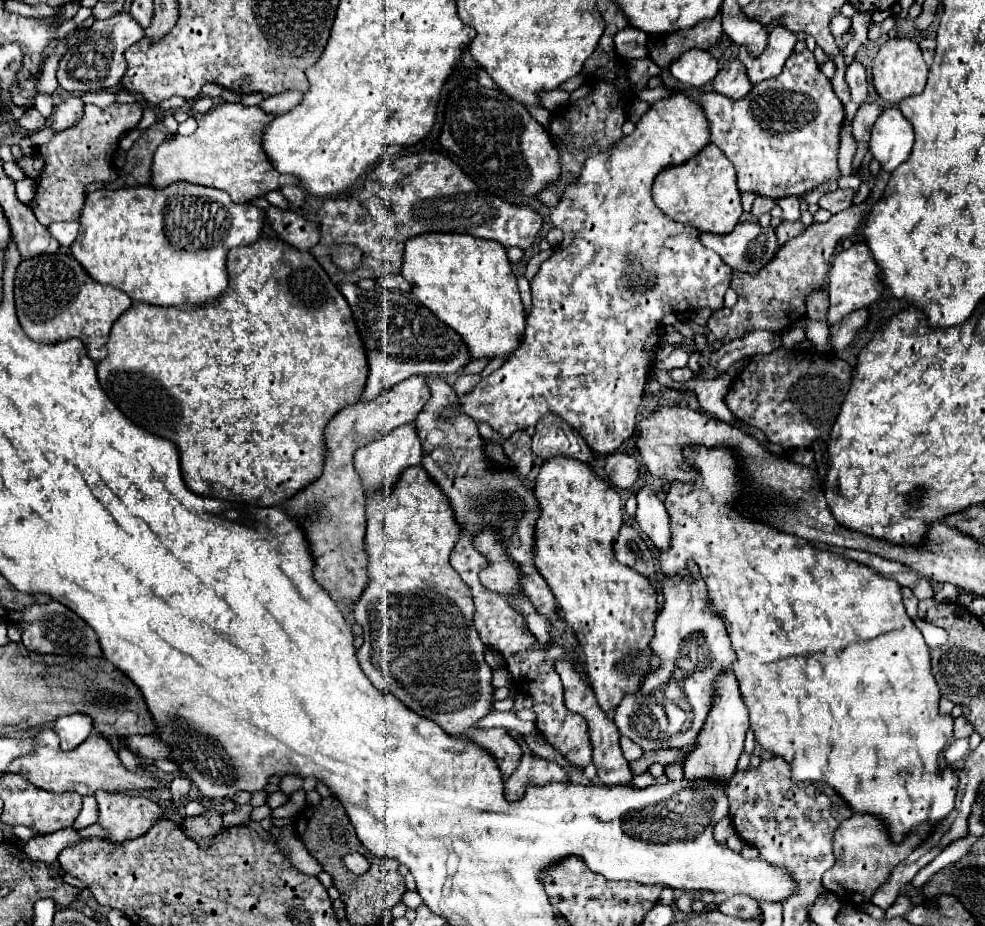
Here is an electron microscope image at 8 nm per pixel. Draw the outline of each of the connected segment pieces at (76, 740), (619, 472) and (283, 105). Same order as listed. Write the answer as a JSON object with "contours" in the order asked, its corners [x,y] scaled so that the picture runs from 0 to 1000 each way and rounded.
{"contours":[[[[70,771],[70,773],[64,773],[64,775],[56,778],[54,788],[58,790],[58,795],[62,799],[62,808],[64,810],[74,810],[90,797],[90,793],[94,788],[94,782],[92,782],[90,773]]],[[[618,490],[614,492],[614,503],[612,503],[618,521],[626,527],[641,527],[645,518],[649,516],[649,501],[645,495],[639,490]]],[[[297,97],[297,99],[285,99],[281,104],[273,104],[267,108],[265,117],[269,121],[277,121],[277,123],[287,123],[287,121],[293,121],[295,117],[299,117],[299,112],[304,112],[304,108],[308,106],[308,102],[304,97]]]]}

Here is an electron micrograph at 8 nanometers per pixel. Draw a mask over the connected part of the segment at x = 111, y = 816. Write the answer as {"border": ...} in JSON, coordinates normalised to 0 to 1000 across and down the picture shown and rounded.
{"border":[[[101,853],[101,855],[96,855],[96,862],[98,862],[98,868],[101,868],[101,886],[98,886],[98,890],[111,898],[111,909],[127,909],[127,907],[133,907],[133,905],[141,905],[165,880],[180,888],[180,890],[185,890],[186,886],[188,886],[177,874],[163,873],[159,866],[155,866],[151,862],[145,862],[145,860],[111,857],[107,853]]]}

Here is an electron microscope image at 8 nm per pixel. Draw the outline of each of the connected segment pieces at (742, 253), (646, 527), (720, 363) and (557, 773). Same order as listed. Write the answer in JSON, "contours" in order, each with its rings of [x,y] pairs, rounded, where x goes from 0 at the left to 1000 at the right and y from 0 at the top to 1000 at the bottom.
{"contours":[[[[752,240],[740,253],[712,253],[712,263],[732,276],[732,281],[752,294],[771,294],[791,270],[787,248],[766,240]]],[[[659,523],[647,529],[647,557],[645,559],[651,572],[663,583],[663,587],[669,594],[677,594],[679,581],[681,581],[679,555]]],[[[766,356],[760,363],[742,367],[738,371],[734,371],[730,378],[726,378],[726,382],[722,384],[722,393],[730,402],[736,402],[744,391],[748,391],[752,387],[760,387],[766,382],[781,382],[793,374],[795,374],[793,361],[779,359],[779,356]]],[[[533,814],[529,819],[525,834],[513,844],[513,860],[515,860],[515,864],[527,864],[527,860],[531,860],[531,855],[535,853],[537,847],[551,849],[551,847],[559,847],[559,844],[576,847],[578,840],[576,840],[574,832],[570,827],[565,827],[563,823],[551,821],[543,814]]]]}

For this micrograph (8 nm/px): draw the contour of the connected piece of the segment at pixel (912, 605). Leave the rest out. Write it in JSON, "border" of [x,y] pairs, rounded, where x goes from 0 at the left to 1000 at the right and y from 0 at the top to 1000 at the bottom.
{"border":[[[917,633],[915,635],[917,637],[917,652],[919,652],[919,659],[921,659],[921,663],[925,665],[925,667],[929,667],[931,665],[931,646],[929,646],[929,641],[921,635],[921,633]]]}

